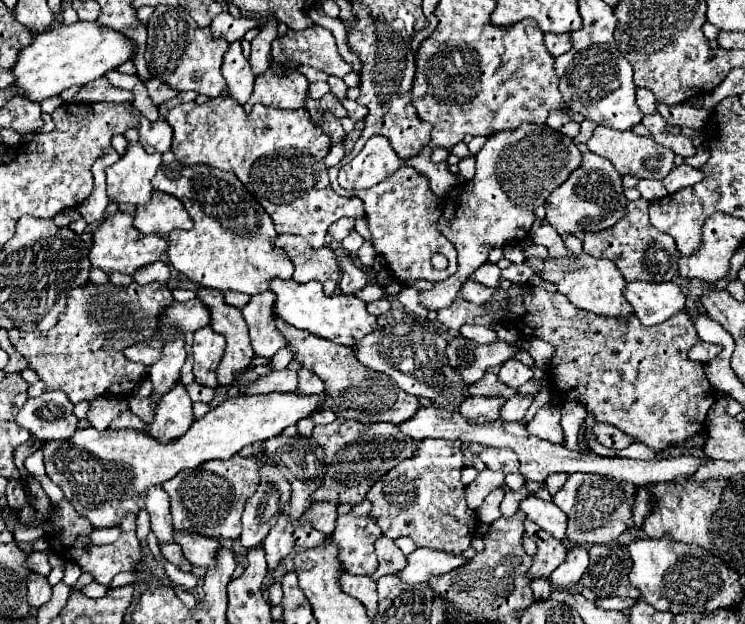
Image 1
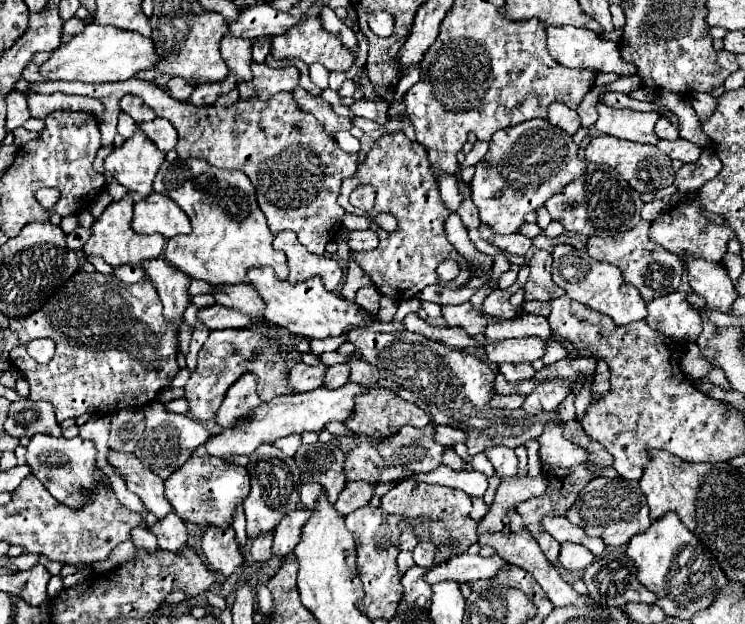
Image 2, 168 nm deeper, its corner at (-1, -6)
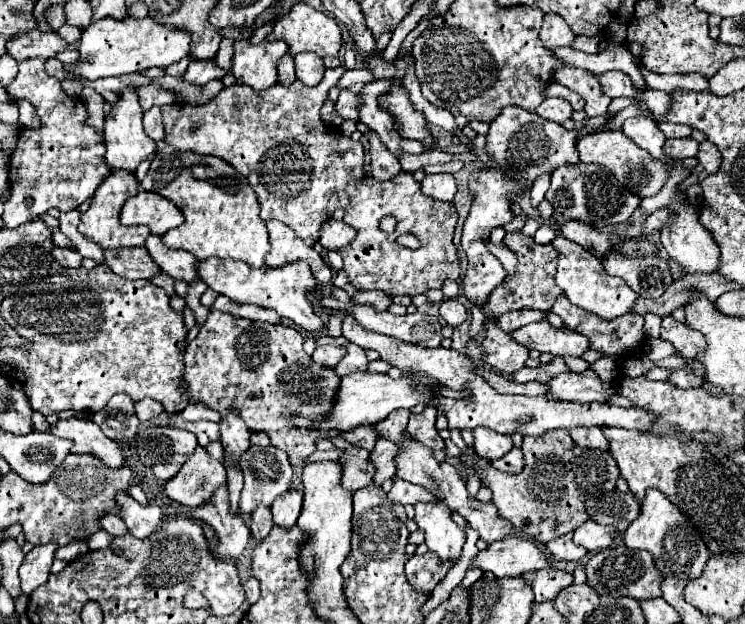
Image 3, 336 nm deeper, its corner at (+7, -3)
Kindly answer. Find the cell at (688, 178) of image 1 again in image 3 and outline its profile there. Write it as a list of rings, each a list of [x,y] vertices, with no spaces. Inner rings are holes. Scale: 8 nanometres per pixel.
[[[702,141],[702,143],[700,143],[700,153],[696,155],[696,159],[698,159],[700,165],[704,165],[704,169],[706,169],[708,173],[716,173],[718,167],[720,167],[720,163],[722,163],[720,151],[718,151],[716,145],[710,143],[710,141]]]

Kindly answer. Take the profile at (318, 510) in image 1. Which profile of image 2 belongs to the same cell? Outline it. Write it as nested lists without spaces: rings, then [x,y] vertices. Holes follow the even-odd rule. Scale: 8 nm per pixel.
[[[364,482],[348,484],[348,486],[340,492],[340,496],[338,496],[336,504],[334,504],[336,512],[340,512],[340,516],[346,516],[348,512],[354,512],[356,508],[362,508],[364,504],[370,502],[372,490],[374,490],[372,484],[364,484]]]

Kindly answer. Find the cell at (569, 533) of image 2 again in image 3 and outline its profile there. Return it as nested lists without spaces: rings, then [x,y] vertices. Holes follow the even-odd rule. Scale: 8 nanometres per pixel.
[[[588,521],[574,529],[574,543],[586,547],[588,551],[600,551],[612,545],[614,537],[618,533],[610,525],[600,525],[594,521]]]

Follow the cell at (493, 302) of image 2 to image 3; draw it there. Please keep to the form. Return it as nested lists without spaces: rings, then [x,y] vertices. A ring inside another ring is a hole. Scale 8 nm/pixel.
[[[512,311],[512,313],[504,313],[500,319],[498,319],[498,325],[504,327],[504,331],[516,331],[524,325],[530,325],[530,323],[536,323],[536,321],[542,321],[544,319],[544,313],[542,311]]]

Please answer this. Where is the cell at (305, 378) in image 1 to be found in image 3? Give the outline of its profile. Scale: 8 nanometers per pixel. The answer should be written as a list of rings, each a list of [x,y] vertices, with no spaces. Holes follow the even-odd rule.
[[[350,343],[348,345],[348,355],[336,365],[336,371],[344,377],[344,375],[350,375],[354,371],[366,371],[368,369],[368,357],[366,357],[366,351],[360,347],[360,345],[354,345]]]

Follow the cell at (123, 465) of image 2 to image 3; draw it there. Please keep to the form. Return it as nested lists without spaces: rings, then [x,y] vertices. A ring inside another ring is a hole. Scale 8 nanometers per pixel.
[[[76,417],[56,421],[52,425],[52,433],[72,441],[70,453],[94,453],[112,469],[118,469],[126,463],[122,449],[112,439],[108,439],[94,421],[82,421]]]

